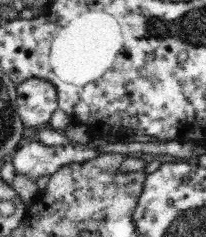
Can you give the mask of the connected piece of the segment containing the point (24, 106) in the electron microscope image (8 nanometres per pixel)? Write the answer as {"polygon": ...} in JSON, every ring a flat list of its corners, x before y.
{"polygon":[[30,78,16,86,17,111,25,127,34,130,44,126,52,112,58,110,58,89,42,78]]}

